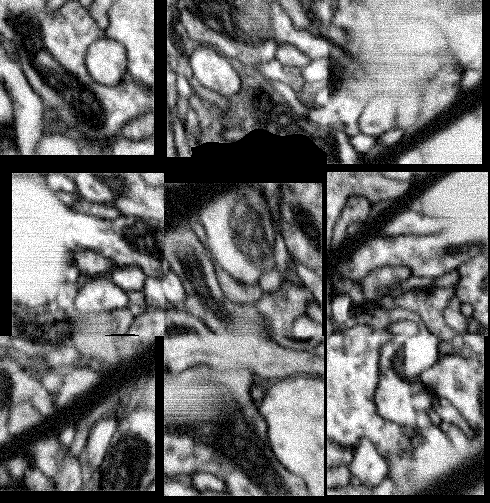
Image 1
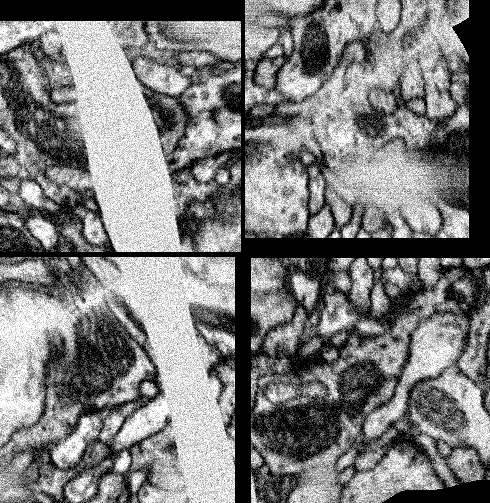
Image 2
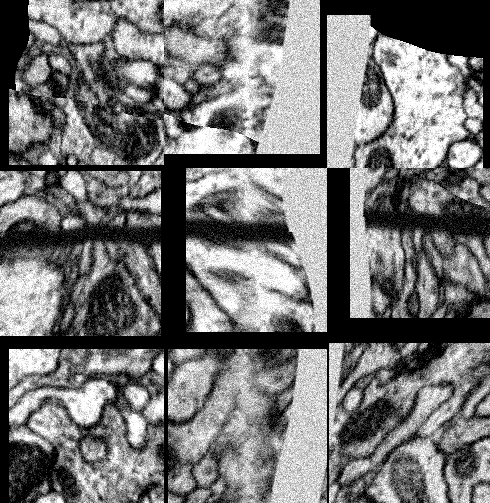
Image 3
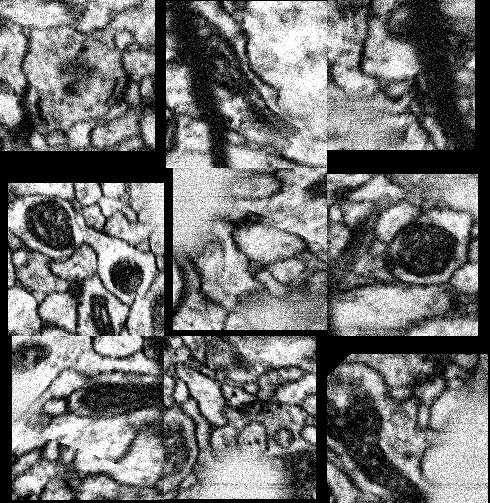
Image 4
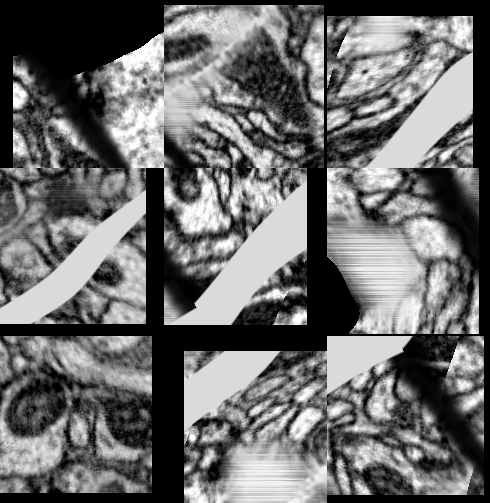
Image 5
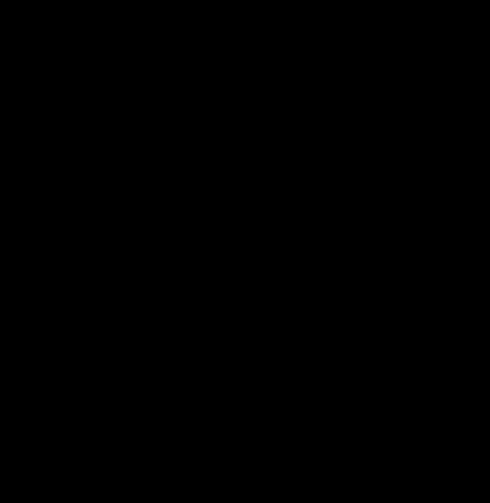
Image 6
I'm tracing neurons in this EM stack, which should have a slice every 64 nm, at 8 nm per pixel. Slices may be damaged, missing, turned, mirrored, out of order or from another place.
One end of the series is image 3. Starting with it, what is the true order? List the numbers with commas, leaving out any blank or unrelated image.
3, 2, 5, 1, 4

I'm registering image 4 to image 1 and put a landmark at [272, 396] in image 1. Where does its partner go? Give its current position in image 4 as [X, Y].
[249, 5]

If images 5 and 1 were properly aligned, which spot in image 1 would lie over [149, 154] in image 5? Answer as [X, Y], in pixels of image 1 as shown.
[346, 397]

